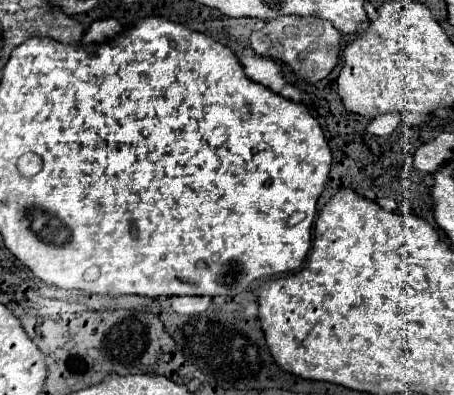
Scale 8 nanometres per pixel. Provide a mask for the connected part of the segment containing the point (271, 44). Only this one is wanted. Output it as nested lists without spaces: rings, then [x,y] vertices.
[[[277,16],[265,24],[263,30],[255,30],[249,36],[255,54],[285,62],[293,68],[299,80],[317,82],[323,80],[339,62],[341,34],[325,20],[315,16]]]

